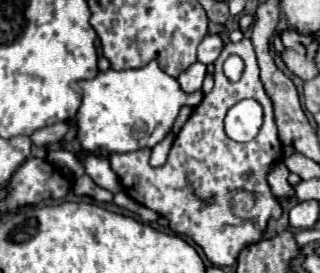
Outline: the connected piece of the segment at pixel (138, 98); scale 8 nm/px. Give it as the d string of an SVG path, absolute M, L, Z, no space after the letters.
M153 61L139 69L125 69L113 71L107 69L99 73L91 81L79 83L83 91L83 101L77 111L77 125L79 125L79 141L83 149L89 149L91 155L83 161L87 175L103 189L111 193L123 191L117 175L111 171L109 161L95 155L101 149L103 155L109 153L125 153L137 151L143 147L155 147L169 131L175 122L175 117L183 105L195 107L203 99L201 91L193 91L193 95L185 95L181 85L171 75L161 71L159 63Z

